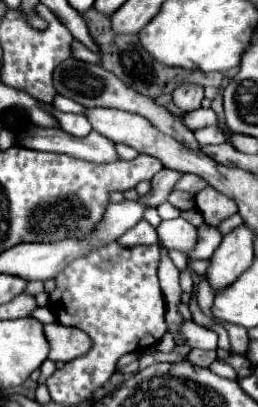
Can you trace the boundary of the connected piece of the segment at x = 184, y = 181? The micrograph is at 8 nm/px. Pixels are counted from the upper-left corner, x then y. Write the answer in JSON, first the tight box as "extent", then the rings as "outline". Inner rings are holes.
{"extent":[173,174,208,194],"outline":[[[185,174],[174,186],[173,190],[187,191],[191,194],[197,194],[201,189],[204,189],[208,183],[201,177],[195,174]]]}

